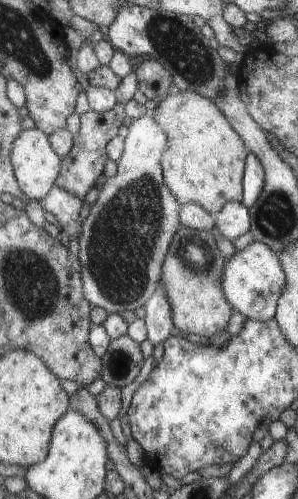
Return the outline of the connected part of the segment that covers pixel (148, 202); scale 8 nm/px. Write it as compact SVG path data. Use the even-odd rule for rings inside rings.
M152 110L138 119L133 119L122 144L116 175L106 179L97 200L91 205L90 214L82 221L78 235L78 259L83 263L84 295L88 303L106 309L109 314L135 311L138 307L146 305L162 279L163 263L171 243L182 229L181 205L164 183L163 156L167 149L168 136L164 128L160 127L160 123L154 119Z

